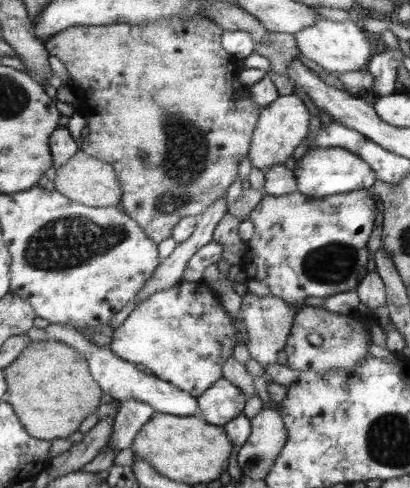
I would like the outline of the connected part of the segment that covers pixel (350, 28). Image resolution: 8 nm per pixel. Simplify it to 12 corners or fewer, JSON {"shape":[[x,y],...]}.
{"shape":[[322,16],[296,32],[329,73],[367,71],[373,46],[351,19]]}

